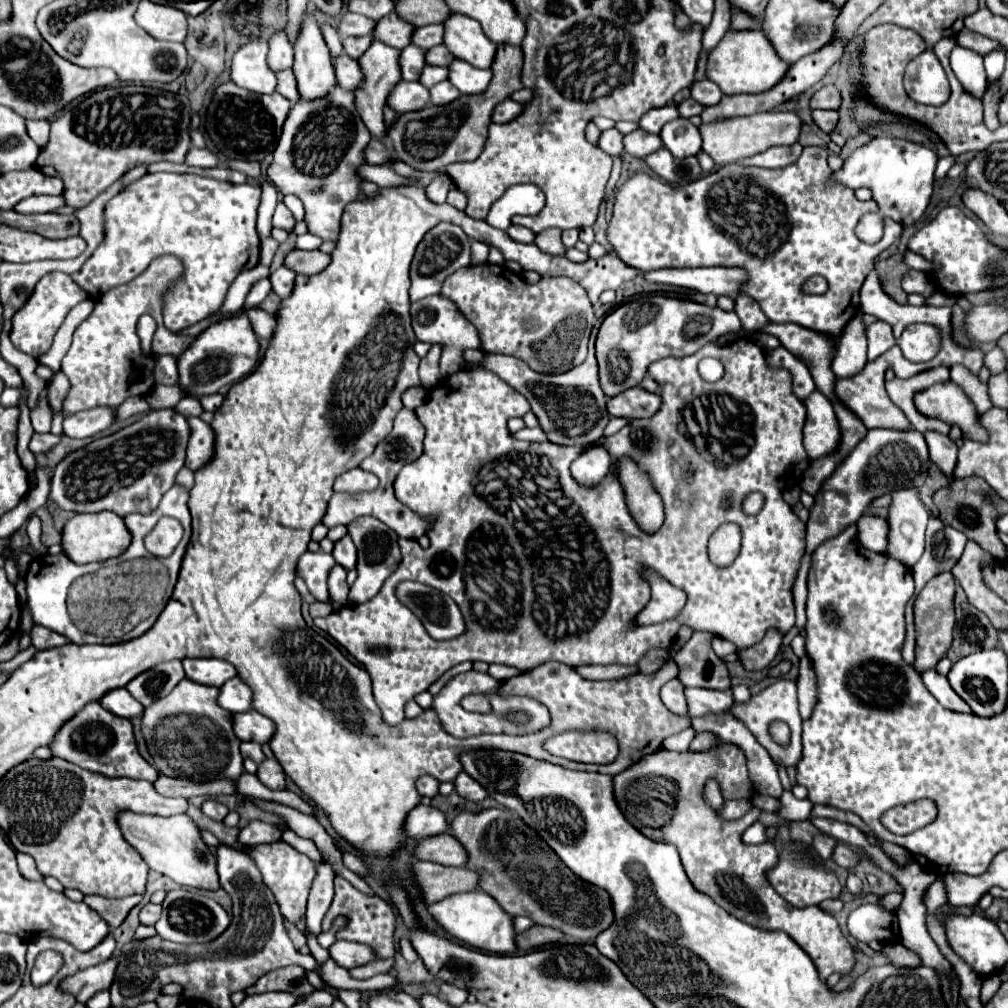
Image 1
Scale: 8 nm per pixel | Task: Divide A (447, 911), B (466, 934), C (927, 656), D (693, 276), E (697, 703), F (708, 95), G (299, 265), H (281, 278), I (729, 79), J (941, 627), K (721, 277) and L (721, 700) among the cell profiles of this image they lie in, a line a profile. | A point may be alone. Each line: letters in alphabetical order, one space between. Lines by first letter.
A B
C J
D K
E L
F
G
H
I

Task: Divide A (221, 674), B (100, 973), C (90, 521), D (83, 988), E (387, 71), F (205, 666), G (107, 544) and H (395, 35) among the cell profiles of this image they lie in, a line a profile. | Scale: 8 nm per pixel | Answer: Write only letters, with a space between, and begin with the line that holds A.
A F
B D
C G
E
H

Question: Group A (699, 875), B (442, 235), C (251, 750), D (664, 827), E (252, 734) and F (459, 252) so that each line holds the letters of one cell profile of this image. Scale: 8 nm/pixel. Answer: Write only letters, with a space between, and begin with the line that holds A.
A D
B F
C
E

